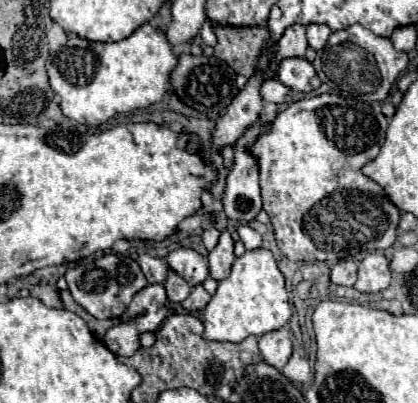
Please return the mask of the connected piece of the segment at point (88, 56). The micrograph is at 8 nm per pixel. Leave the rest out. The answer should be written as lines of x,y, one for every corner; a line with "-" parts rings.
145,23
127,39
121,39
115,43
93,43
77,35
71,35
61,49
49,55
47,73
49,73
51,89
61,97
61,111
69,119
75,119
77,123
97,127
109,121
117,113
127,113
127,111
141,109
161,101
169,89
171,71
177,67
177,63
179,63
179,57
173,53
173,45
167,41
165,33
159,27

